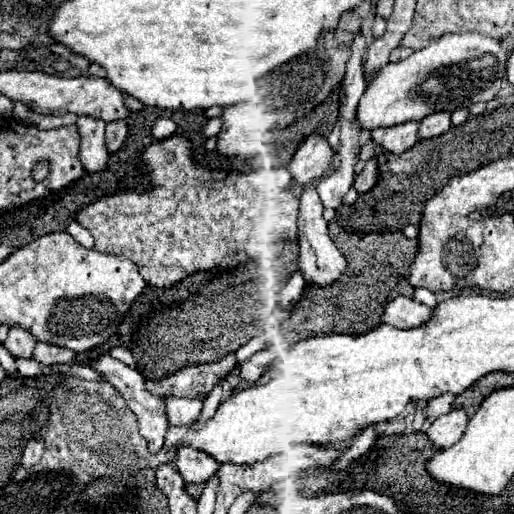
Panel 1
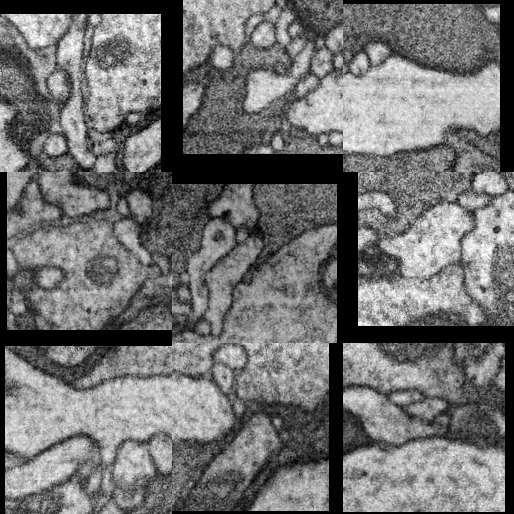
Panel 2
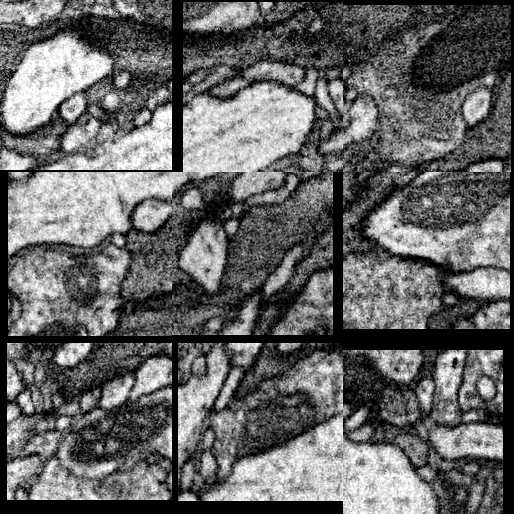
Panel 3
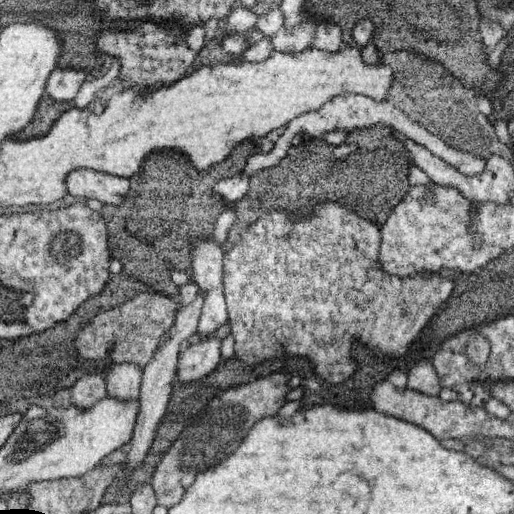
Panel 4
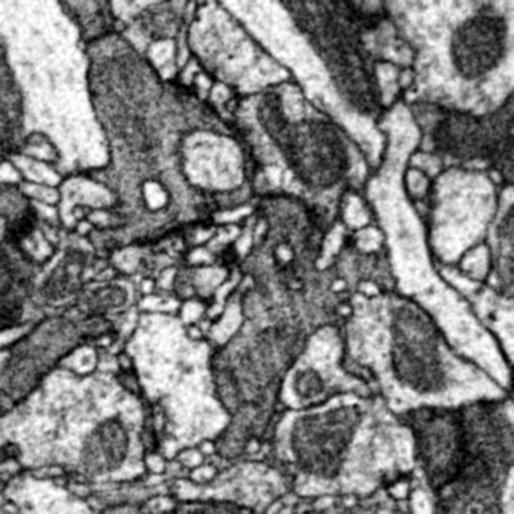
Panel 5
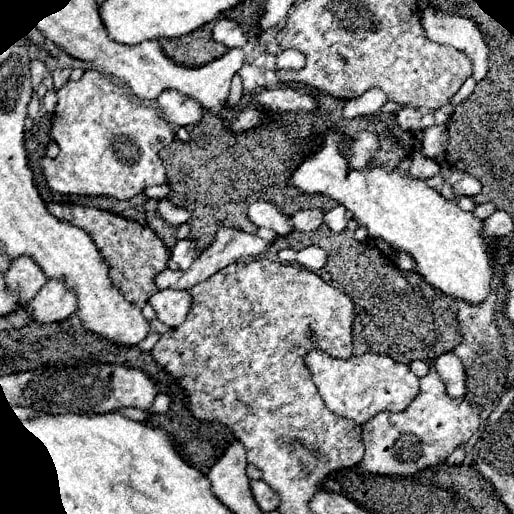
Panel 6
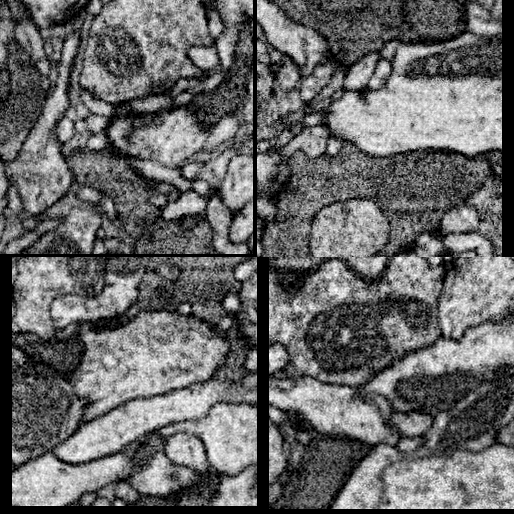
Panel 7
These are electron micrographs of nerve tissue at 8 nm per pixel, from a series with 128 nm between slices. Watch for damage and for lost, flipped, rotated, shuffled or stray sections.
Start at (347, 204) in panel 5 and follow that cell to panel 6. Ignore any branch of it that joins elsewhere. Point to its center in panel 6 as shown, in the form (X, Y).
(172, 307)

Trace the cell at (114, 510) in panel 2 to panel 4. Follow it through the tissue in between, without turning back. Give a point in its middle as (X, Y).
(62, 502)

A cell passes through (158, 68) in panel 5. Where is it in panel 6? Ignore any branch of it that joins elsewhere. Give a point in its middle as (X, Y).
(447, 367)

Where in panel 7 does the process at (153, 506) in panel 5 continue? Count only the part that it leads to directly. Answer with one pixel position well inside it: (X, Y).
(27, 35)

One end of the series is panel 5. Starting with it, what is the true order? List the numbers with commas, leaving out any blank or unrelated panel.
5, 7, 2, 6, 4, 1, 3

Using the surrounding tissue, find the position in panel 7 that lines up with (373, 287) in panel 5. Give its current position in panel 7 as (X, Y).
(205, 349)

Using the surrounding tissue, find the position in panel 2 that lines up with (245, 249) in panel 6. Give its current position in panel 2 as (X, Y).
(236, 273)

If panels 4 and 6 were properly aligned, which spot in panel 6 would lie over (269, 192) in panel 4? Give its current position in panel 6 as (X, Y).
(303, 255)

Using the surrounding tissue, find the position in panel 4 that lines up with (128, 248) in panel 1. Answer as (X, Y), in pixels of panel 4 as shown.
(392, 264)

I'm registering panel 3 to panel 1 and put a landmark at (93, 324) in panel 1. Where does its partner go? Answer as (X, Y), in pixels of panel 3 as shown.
(437, 194)

